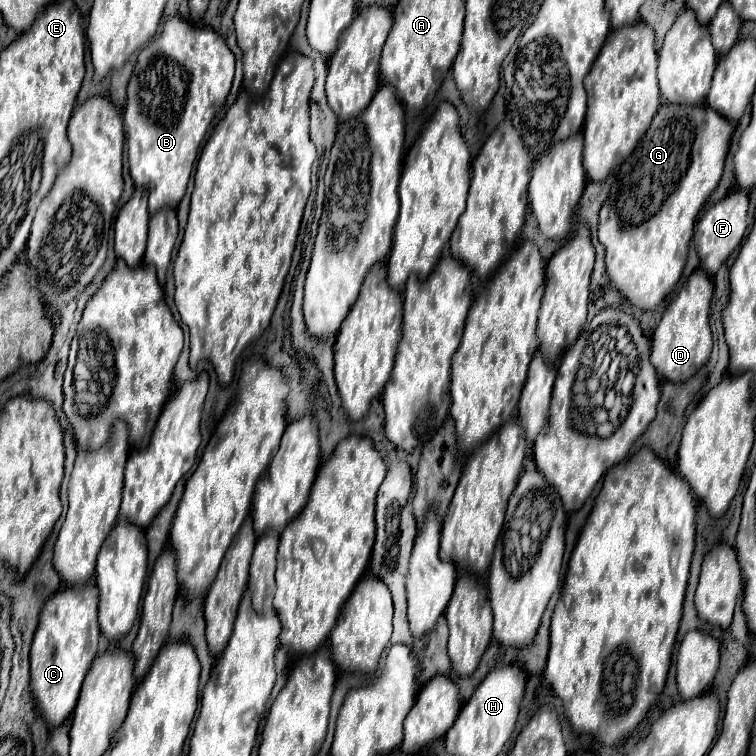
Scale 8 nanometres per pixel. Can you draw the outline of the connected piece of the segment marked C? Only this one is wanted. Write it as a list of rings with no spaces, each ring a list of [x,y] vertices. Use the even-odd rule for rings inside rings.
[[[93,580],[79,588],[63,588],[53,594],[41,608],[39,626],[31,644],[31,696],[45,722],[55,728],[73,712],[81,682],[97,654],[97,586]]]

